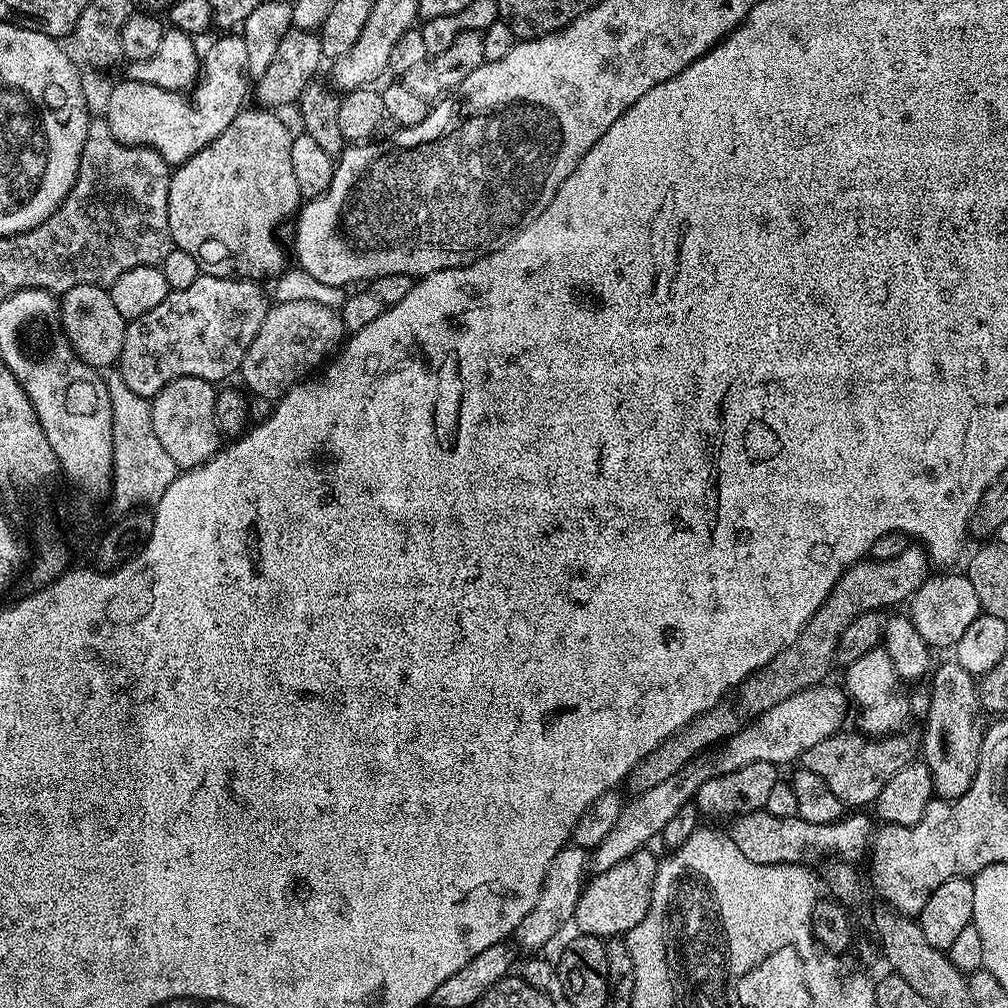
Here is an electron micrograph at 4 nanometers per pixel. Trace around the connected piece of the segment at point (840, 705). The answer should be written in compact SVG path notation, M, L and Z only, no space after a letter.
M825 682L815 688L807 688L778 706L770 706L761 716L755 717L747 726L740 729L735 736L723 741L715 749L716 768L732 768L738 770L755 760L770 762L783 766L793 760L799 761L800 755L810 746L822 742L822 738L830 738L841 731L844 715L850 709L850 701L843 687L831 688L831 683Z

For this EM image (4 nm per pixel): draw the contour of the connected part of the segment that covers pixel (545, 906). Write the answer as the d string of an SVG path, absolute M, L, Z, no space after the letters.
M569 846L557 854L554 862L550 862L550 870L546 874L542 894L538 896L534 910L530 910L526 918L522 918L514 933L515 943L520 943L525 948L525 953L536 954L544 950L540 948L546 947L567 924L569 927L573 923L572 915L578 906L578 898L584 892L584 871L589 871L589 859L589 853L585 849Z

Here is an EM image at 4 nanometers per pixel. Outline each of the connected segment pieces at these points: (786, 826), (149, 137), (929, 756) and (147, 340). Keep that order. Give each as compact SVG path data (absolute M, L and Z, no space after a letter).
M748 812L731 821L730 835L734 846L750 858L750 862L759 864L803 864L811 865L811 860L820 860L823 856L839 858L844 862L856 862L869 855L874 835L874 827L864 814L845 814L841 820L832 824L815 824L801 820L799 816L778 818L765 812Z
M224 34L221 40L216 40L208 48L208 53L202 56L202 75L198 80L200 88L200 108L195 108L184 92L171 92L162 90L150 82L138 82L137 80L121 79L121 84L116 84L112 88L112 93L108 96L108 113L106 119L110 126L110 134L118 138L118 142L123 144L141 144L144 148L152 148L169 164L169 166L179 166L185 164L198 150L202 150L245 107L244 99L250 96L250 80L248 77L248 67L246 66L246 42L243 35Z
M939 664L930 676L932 701L928 704L928 721L924 724L922 759L930 770L933 793L942 800L956 800L966 794L974 782L986 728L983 723L980 725L982 709L977 677L971 676L961 664Z
M202 274L191 286L186 286L186 290L178 290L177 292L169 291L166 298L162 298L162 302L158 302L158 306L154 306L154 310L150 310L146 314L142 314L142 318L134 318L127 321L124 329L124 341L122 342L122 352L118 361L118 371L122 374L122 380L126 382L126 386L130 386L130 390L134 390L134 394L139 396L147 396L149 398L157 396L162 390L162 386L166 386L171 380L182 378L184 375L197 376L198 378L206 379L211 382L219 382L227 376L235 377L240 371L240 363L246 355L246 350L249 350L251 342L254 341L254 336L258 332L262 320L266 318L266 314L270 307L270 300L264 297L264 292L259 283L255 280L246 280L243 278L231 278L228 280L227 275L210 276Z

